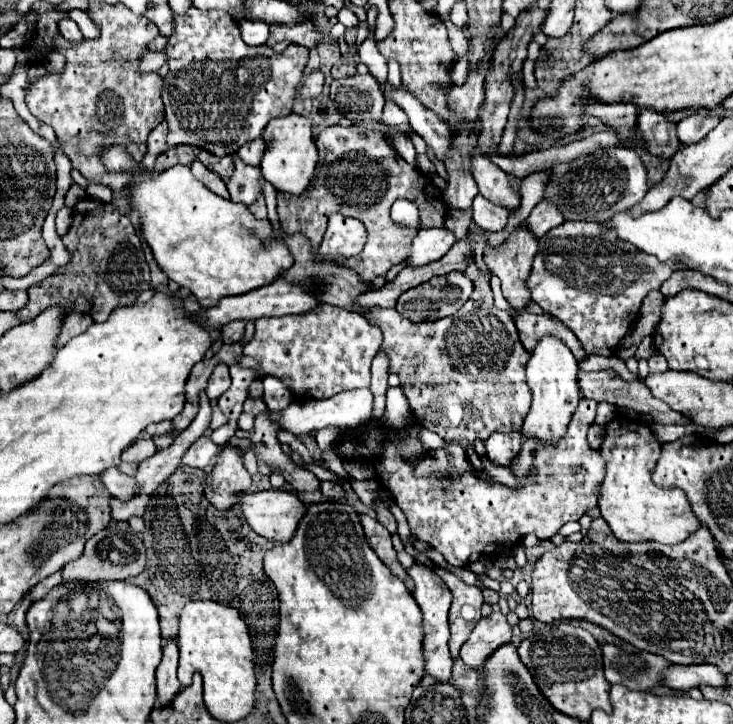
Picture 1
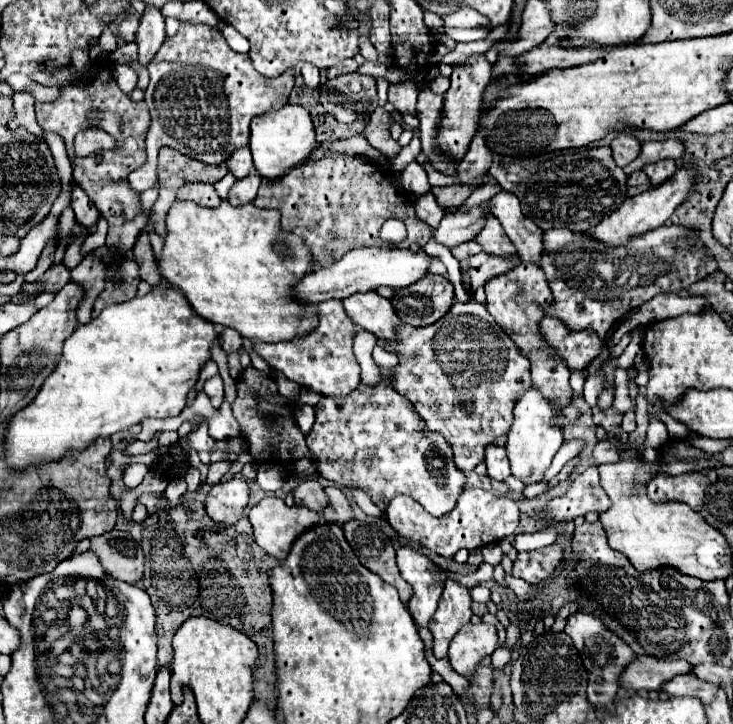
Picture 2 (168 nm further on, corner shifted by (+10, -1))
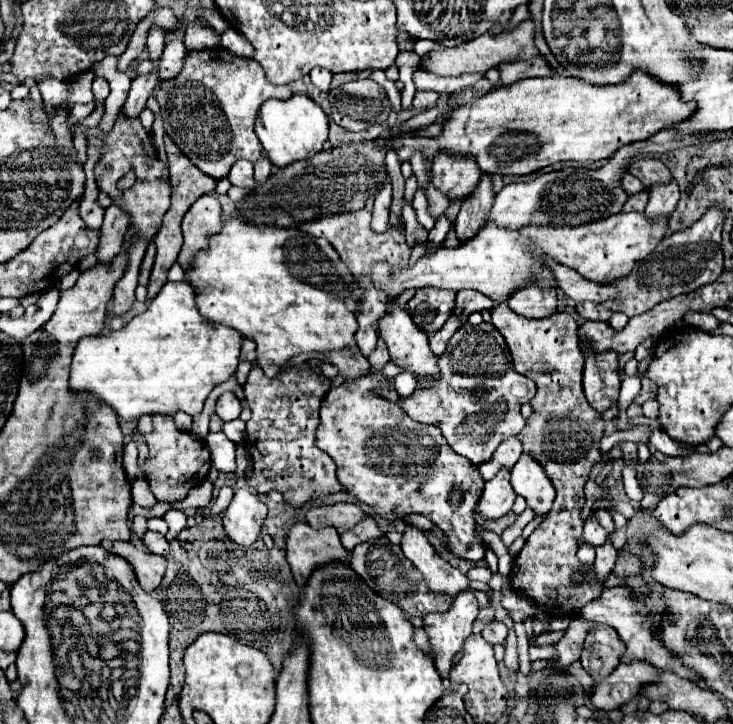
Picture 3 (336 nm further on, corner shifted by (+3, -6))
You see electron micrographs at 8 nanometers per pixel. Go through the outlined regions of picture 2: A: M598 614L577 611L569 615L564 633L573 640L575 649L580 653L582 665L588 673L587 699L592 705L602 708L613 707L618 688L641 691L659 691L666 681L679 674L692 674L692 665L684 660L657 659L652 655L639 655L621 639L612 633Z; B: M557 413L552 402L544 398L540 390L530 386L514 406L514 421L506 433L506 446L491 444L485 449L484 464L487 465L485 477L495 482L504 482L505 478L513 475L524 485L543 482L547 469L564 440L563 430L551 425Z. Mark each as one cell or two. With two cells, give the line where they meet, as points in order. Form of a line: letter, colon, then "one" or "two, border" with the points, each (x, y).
A: two, border (636, 656), (619, 675), (619, 686)
B: two, border (505, 446), (508, 460), (511, 474)

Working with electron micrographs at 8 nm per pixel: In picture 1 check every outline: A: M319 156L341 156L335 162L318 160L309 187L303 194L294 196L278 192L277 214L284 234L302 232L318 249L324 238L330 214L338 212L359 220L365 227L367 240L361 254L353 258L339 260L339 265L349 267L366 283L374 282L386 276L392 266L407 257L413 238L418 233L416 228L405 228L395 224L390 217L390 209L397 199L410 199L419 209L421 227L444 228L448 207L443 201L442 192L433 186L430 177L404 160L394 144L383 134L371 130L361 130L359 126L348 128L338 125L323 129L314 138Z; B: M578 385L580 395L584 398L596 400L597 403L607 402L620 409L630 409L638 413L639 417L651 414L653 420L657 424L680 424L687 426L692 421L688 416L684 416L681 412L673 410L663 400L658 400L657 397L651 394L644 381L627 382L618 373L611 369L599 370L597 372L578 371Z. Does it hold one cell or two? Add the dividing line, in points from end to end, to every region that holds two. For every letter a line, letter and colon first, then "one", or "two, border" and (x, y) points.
A: one
B: one

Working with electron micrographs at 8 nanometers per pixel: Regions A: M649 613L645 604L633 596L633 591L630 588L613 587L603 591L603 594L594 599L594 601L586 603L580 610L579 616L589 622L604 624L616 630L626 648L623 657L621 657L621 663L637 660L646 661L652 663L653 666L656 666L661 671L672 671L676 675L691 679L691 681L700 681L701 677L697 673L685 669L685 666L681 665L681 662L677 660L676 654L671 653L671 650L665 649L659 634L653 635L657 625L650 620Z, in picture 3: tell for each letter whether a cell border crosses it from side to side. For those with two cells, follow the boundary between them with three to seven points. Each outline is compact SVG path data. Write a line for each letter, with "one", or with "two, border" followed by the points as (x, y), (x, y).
A: one

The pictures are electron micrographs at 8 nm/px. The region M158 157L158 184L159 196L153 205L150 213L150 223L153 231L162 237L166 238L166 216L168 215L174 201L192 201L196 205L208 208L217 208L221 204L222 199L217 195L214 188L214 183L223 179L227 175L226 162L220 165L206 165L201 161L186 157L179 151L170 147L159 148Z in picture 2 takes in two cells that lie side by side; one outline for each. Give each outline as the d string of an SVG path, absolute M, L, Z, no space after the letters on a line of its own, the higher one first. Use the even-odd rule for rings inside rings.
M161 147L159 148L159 157L158 157L158 184L159 184L159 196L157 201L153 205L150 213L150 223L153 231L162 237L164 240L166 238L166 216L168 215L171 207L174 204L174 201L178 201L177 193L179 188L186 183L210 183L214 185L223 179L227 175L227 165L226 162L221 163L220 165L206 165L201 163L201 161L196 161L191 159L191 157L186 157L179 151L176 151L174 148L170 147Z
M186 183L177 193L179 201L192 201L196 205L208 208L217 208L222 199L217 195L214 185L210 183Z

